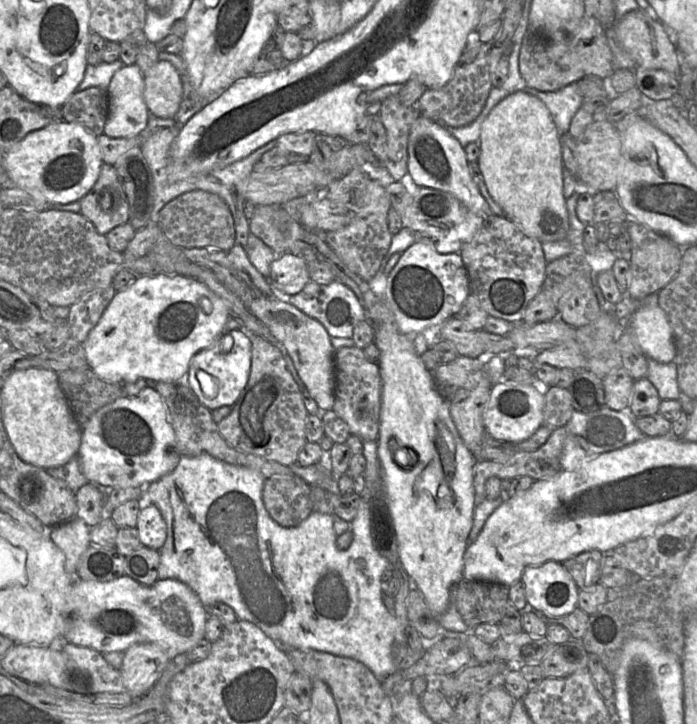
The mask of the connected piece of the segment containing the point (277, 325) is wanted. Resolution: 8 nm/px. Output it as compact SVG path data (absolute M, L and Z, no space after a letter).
M254 298L249 311L263 322L292 359L294 367L321 413L333 409L335 389L335 349L331 336L316 319L282 298Z

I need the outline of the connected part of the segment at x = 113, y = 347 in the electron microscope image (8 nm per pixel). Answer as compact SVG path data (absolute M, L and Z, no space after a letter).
M166 273L139 275L128 287L116 291L98 323L90 331L87 339L83 342L86 360L89 368L94 374L107 382L124 384L127 382L134 382L138 379L146 379L147 381L152 382L184 382L193 356L200 350L209 347L216 340L216 338L223 332L224 326L229 317L230 303L196 279Z

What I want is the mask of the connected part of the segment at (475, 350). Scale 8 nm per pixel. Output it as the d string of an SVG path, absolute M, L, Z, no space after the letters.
M452 317L440 326L441 340L451 342L461 356L476 358L485 352L485 343L478 330L466 330L463 323Z

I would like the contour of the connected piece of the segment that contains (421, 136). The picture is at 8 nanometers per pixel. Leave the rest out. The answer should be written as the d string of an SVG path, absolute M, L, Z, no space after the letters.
M419 115L408 139L408 173L420 188L432 188L453 195L469 211L488 217L490 208L482 197L469 169L464 148L448 129Z

